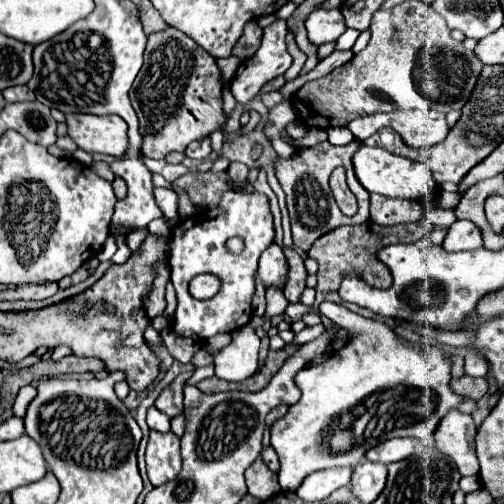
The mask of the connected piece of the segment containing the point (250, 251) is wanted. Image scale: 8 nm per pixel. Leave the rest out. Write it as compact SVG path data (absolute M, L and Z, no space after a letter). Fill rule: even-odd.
M227 189L217 207L207 209L207 213L197 211L191 217L183 219L181 225L175 225L173 227L173 247L171 247L171 257L169 257L171 283L177 293L177 309L173 315L175 335L189 337L193 341L201 341L201 339L209 339L219 333L233 333L235 329L247 325L251 319L251 301L253 301L253 293L255 293L255 273L257 273L259 257L273 241L275 241L275 225L273 225L273 215L271 215L271 207L269 207L269 197L259 191L243 193L243 191ZM233 235L245 237L245 251L239 255L225 251L225 241ZM199 273L215 273L215 275L219 275L219 279L223 283L217 297L213 297L211 301L199 301L189 295L189 281Z

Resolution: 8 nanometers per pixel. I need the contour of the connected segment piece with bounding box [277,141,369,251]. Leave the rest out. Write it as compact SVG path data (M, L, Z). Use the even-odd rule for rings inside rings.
M325 141L311 149L299 149L289 159L277 159L277 179L287 195L287 209L291 215L291 231L293 231L295 247L307 251L315 239L319 239L321 235L329 233L331 229L335 229L339 225L361 225L361 223L369 221L369 193L357 181L357 177L353 173L353 163L351 163L351 155L355 153L357 147L359 147L357 141L351 141L345 147L335 147L329 141ZM335 167L345 167L349 189L357 197L359 209L353 217L347 217L339 211L337 203L329 191L329 175Z

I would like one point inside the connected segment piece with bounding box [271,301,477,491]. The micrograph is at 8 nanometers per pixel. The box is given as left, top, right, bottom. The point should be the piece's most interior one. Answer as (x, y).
(410, 388)

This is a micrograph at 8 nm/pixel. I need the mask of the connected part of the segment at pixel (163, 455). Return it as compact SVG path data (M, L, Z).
M151 429L145 459L147 459L147 475L155 487L171 481L181 471L179 449L181 449L181 437L177 437L173 431L159 433Z

